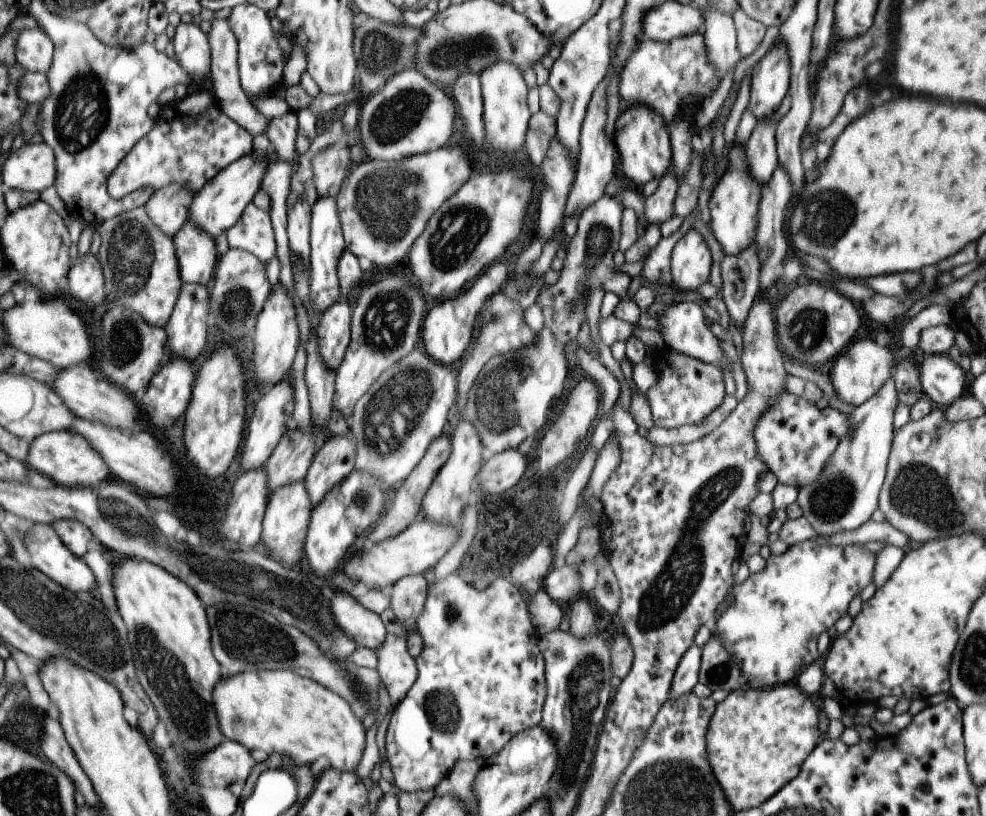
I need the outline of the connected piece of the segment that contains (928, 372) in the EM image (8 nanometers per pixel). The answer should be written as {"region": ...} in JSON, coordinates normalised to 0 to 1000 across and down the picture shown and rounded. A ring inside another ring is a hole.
{"region":[[[941,435],[931,449],[931,462],[937,485],[953,500],[959,500],[974,487],[979,458],[973,447],[959,435]]]}

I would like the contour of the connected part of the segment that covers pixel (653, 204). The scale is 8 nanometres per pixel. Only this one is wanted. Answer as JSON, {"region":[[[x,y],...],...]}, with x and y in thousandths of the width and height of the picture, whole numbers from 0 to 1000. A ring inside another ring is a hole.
{"region":[[[674,210],[674,213],[667,221],[665,234],[656,243],[651,243],[655,277],[674,272],[682,266],[682,252],[684,240],[688,229],[688,218],[681,211]]]}

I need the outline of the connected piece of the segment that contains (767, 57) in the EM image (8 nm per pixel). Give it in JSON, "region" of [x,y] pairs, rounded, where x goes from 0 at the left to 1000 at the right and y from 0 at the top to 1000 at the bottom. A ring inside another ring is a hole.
{"region":[[[789,44],[789,47],[792,47],[792,50],[787,50],[787,49],[786,49],[786,50],[785,50],[785,54],[784,54],[784,55],[783,55],[783,56],[782,56],[782,58],[781,58],[781,59],[780,59],[780,60],[779,60],[779,61],[778,61],[778,64],[777,64],[777,65],[776,65],[776,66],[775,66],[775,67],[774,67],[774,69],[773,69],[773,70],[772,70],[772,71],[771,71],[771,72],[770,72],[770,74],[769,74],[769,75],[768,75],[768,76],[767,76],[767,77],[766,77],[766,78],[765,78],[765,80],[764,80],[764,81],[763,81],[763,86],[762,86],[762,91],[761,91],[761,93],[760,93],[760,96],[761,96],[761,103],[760,103],[760,121],[759,121],[759,129],[758,129],[758,134],[760,134],[760,135],[761,135],[761,136],[762,136],[762,137],[763,137],[763,138],[764,138],[764,140],[765,140],[765,141],[766,141],[766,145],[767,145],[767,147],[770,147],[770,146],[773,146],[773,145],[774,145],[774,143],[775,143],[775,142],[778,142],[778,141],[779,141],[779,140],[780,140],[780,138],[784,138],[784,137],[786,137],[786,135],[787,135],[787,132],[788,132],[788,131],[789,131],[789,130],[790,130],[790,126],[791,126],[791,125],[792,125],[792,124],[793,124],[793,123],[794,123],[794,121],[795,121],[795,118],[796,118],[796,116],[798,116],[798,115],[799,115],[799,103],[800,103],[800,99],[801,99],[801,74],[800,74],[800,70],[799,70],[799,61],[798,61],[798,59],[797,59],[797,54],[796,54],[796,53],[795,53],[795,50],[794,50],[794,49],[793,49],[793,45],[792,45],[792,44]]]}

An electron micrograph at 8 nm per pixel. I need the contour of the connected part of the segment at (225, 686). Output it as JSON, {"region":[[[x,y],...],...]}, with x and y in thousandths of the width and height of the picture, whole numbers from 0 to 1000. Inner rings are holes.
{"region":[[[295,820],[247,821],[224,831],[216,839],[215,864],[219,873],[223,900],[232,908],[242,911],[253,922],[265,920],[271,926],[283,923],[302,938],[314,938],[325,926],[334,931],[334,940],[345,945],[358,945],[370,912],[370,895],[360,880],[354,864],[340,849],[319,835],[303,828]]]}

